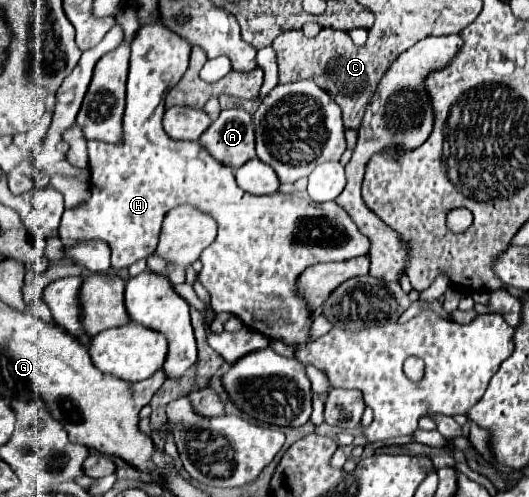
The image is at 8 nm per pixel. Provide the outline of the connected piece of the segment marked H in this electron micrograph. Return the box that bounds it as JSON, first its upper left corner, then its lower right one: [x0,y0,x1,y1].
[59,24,513,442]

